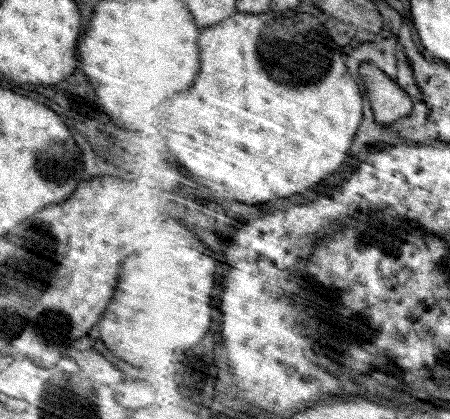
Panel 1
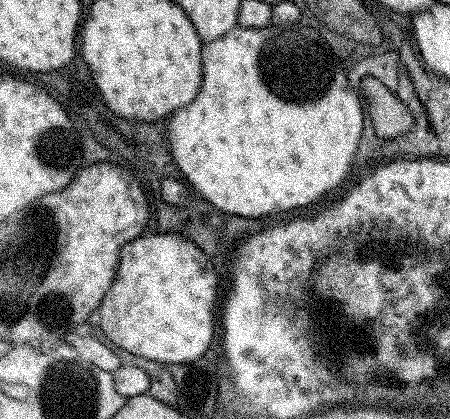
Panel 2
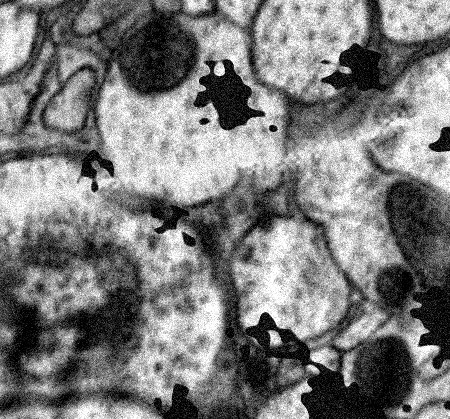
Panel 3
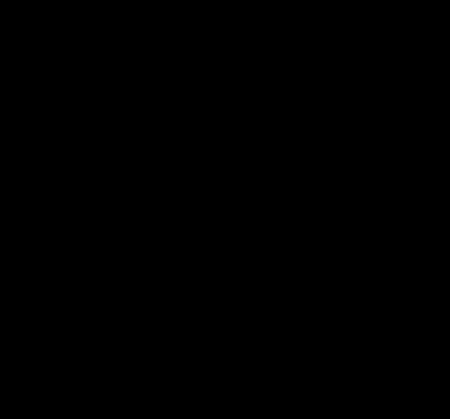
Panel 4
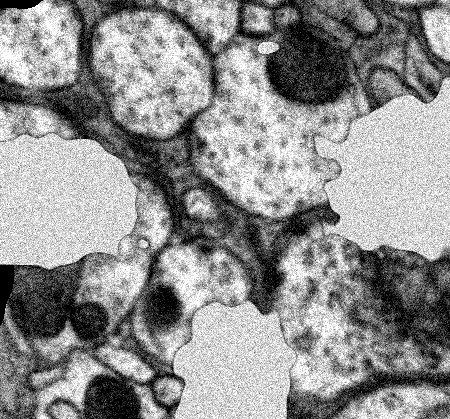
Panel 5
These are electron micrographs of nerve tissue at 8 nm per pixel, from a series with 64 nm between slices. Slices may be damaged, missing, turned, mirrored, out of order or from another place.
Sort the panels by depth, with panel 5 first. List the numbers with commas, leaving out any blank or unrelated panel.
5, 3, 2, 1

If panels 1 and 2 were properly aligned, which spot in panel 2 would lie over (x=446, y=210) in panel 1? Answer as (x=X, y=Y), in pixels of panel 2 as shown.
(x=447, y=223)

